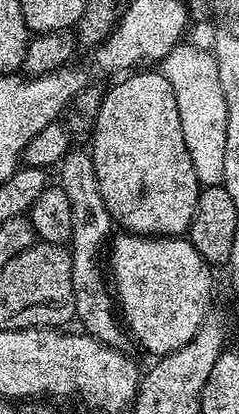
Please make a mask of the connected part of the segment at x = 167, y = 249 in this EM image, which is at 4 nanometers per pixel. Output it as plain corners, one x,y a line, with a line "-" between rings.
127,231
117,232
111,238
110,248
106,253
106,269
110,274
115,300
118,302
119,316
131,340
133,337
146,352
153,353
153,358
165,357
168,353
178,351
178,347
186,347
186,343
194,339
198,327
202,327
202,323
209,316
213,270
204,262
202,255
198,255
191,241
183,236
140,237

